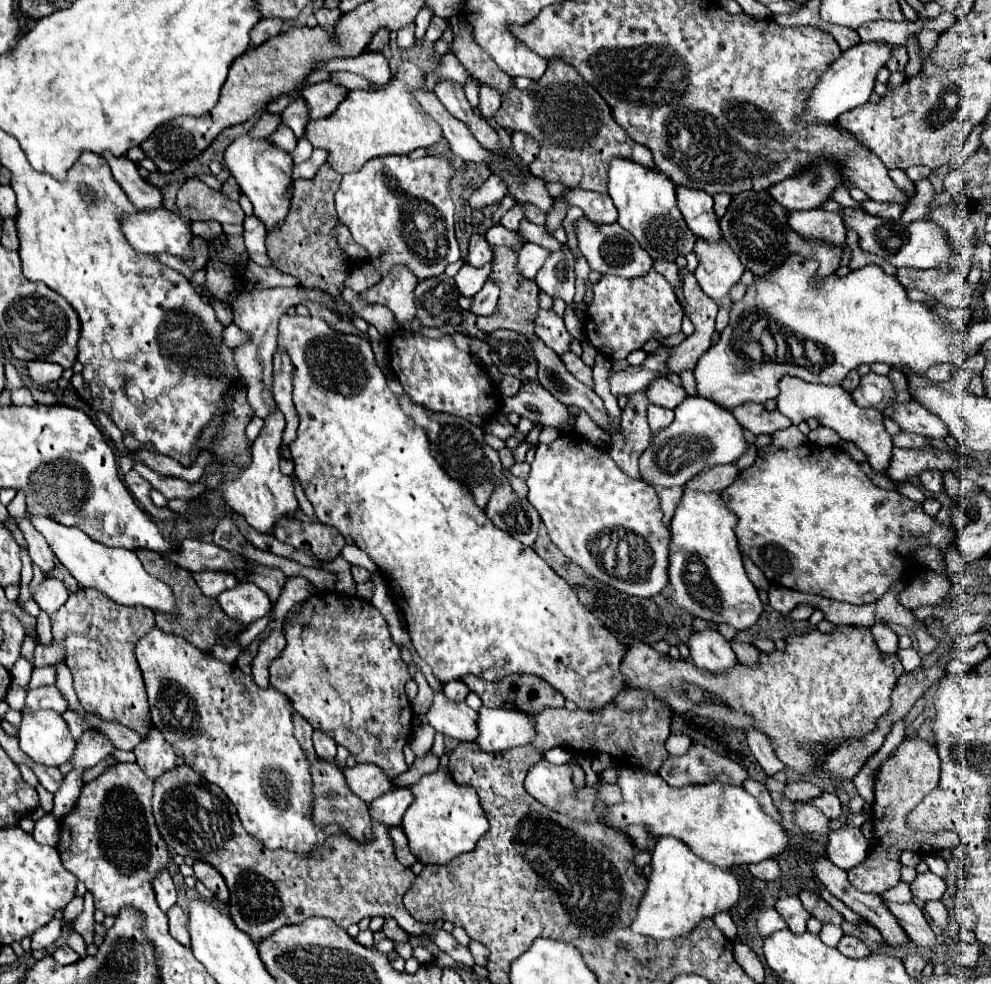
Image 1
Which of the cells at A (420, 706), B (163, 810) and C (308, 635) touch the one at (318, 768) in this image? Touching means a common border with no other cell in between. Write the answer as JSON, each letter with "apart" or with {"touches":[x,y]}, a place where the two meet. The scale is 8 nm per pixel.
{"A":"apart","B":{"touches":[360,841]},"C":{"touches":[303,717]}}

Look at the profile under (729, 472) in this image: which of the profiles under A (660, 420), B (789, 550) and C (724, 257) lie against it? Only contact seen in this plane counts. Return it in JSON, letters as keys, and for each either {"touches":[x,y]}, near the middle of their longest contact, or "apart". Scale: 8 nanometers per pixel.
{"A":"apart","B":{"touches":[732,483]},"C":"apart"}

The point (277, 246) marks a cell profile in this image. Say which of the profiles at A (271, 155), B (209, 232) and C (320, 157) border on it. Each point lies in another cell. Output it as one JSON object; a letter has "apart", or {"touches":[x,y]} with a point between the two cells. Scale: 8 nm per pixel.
{"A":{"touches":[285,216]},"B":"apart","C":{"touches":[312,177]}}

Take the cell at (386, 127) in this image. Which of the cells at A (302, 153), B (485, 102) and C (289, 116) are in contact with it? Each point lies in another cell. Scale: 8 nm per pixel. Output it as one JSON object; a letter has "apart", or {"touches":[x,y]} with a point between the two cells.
{"A":{"touches":[310,141]},"B":"apart","C":{"touches":[305,128]}}

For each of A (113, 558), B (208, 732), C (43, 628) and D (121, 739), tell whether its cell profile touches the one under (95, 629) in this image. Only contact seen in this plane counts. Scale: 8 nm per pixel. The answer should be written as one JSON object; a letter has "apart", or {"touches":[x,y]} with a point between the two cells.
{"A":{"touches":[117,602]},"B":{"touches":[142,673]},"C":{"touches":[51,628]},"D":{"touches":[125,726]}}

